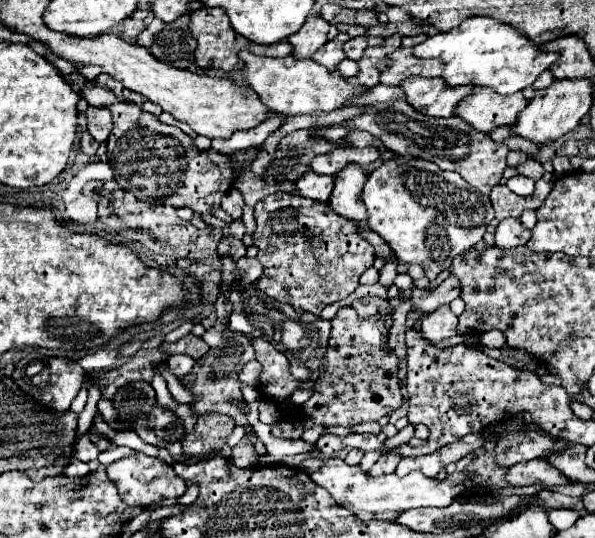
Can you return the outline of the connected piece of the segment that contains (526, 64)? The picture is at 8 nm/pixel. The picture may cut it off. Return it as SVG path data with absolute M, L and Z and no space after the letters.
M490 17L466 19L462 25L446 33L436 33L424 43L412 47L412 53L418 59L440 59L446 65L442 71L446 87L480 85L490 87L500 95L512 95L524 87L530 87L536 77L558 59L558 53L542 53L532 41L518 35L514 27L508 27Z

